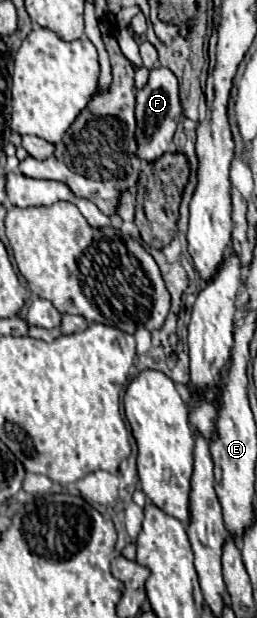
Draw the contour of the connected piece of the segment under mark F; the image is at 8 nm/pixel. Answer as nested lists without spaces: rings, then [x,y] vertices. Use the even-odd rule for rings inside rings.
[[[153,68],[149,70],[149,80],[147,84],[137,90],[137,108],[135,108],[135,116],[137,116],[137,154],[139,158],[147,160],[147,162],[155,162],[171,144],[175,128],[177,128],[177,120],[181,118],[181,102],[179,102],[179,82],[177,76],[165,68]]]

